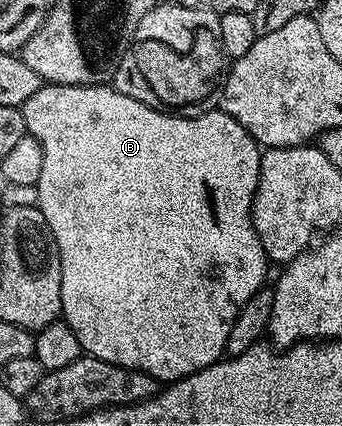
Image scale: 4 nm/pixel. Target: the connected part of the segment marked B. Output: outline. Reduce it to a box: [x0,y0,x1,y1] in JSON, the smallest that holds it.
[21,83,269,382]

